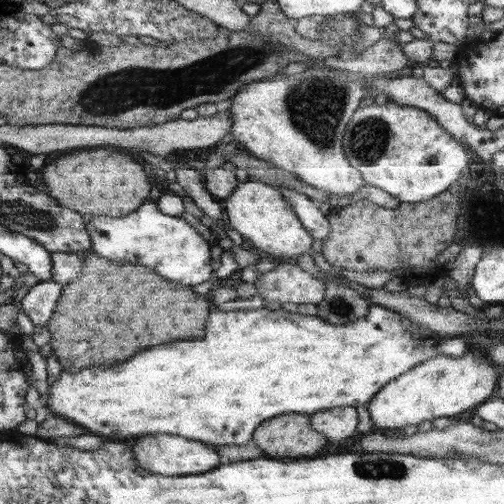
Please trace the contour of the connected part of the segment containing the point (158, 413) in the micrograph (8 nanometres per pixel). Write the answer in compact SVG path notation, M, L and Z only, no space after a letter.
M371 304L369 308L369 314L367 314L365 318L359 318L359 320L355 320L355 322L349 322L349 324L346 325L331 324L330 322L323 320L321 317L292 313L283 308L280 308L278 311L269 310L267 308L261 308L261 310L234 310L227 312L213 310L213 312L210 314L209 322L206 326L206 334L207 336L205 336L203 340L177 340L177 342L171 342L171 344L159 344L159 346L153 346L153 348L149 348L149 350L143 350L143 352L135 354L135 356L133 356L131 360L127 360L127 362L123 362L123 364L115 364L115 366L93 366L93 368L85 368L85 370L81 370L81 372L64 371L63 374L60 375L60 378L58 378L56 382L54 382L53 386L49 385L50 390L47 396L45 396L45 402L43 402L43 405L46 405L46 409L48 410L50 415L65 418L66 420L73 422L73 424L75 425L82 426L82 428L85 428L85 430L87 430L89 434L98 435L106 440L120 441L126 443L129 446L131 446L131 444L133 444L135 440L141 437L151 437L161 434L171 434L183 438L193 438L193 440L206 443L211 447L228 445L245 446L253 444L252 442L254 435L256 434L257 428L261 426L261 423L282 416L283 414L311 414L313 416L316 413L338 407L357 407L361 406L362 404L369 405L378 396L378 394L383 391L383 388L385 388L385 386L388 386L391 382L397 380L397 378L402 377L403 374L414 370L415 367L419 366L419 364L431 358L435 358L437 357L437 355L441 355L441 353L437 351L437 346L439 346L439 342L443 340L443 338L439 336L437 332L429 330L427 326L423 326L423 324L419 324L419 322L413 322L413 320L411 320L409 316L405 316L405 314L395 312L395 310L389 310L389 308L385 306L379 306L375 304Z

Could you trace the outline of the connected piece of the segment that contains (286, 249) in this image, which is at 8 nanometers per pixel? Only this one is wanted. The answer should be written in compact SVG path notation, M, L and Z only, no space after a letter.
M252 180L241 182L224 202L230 226L243 238L249 239L261 254L268 253L283 262L309 253L313 248L315 238L278 187Z

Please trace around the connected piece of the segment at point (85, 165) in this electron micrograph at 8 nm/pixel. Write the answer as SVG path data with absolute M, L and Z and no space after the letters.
M115 147L81 149L67 153L42 170L47 191L63 206L71 206L81 214L99 214L119 218L128 215L149 201L151 182L145 166Z

